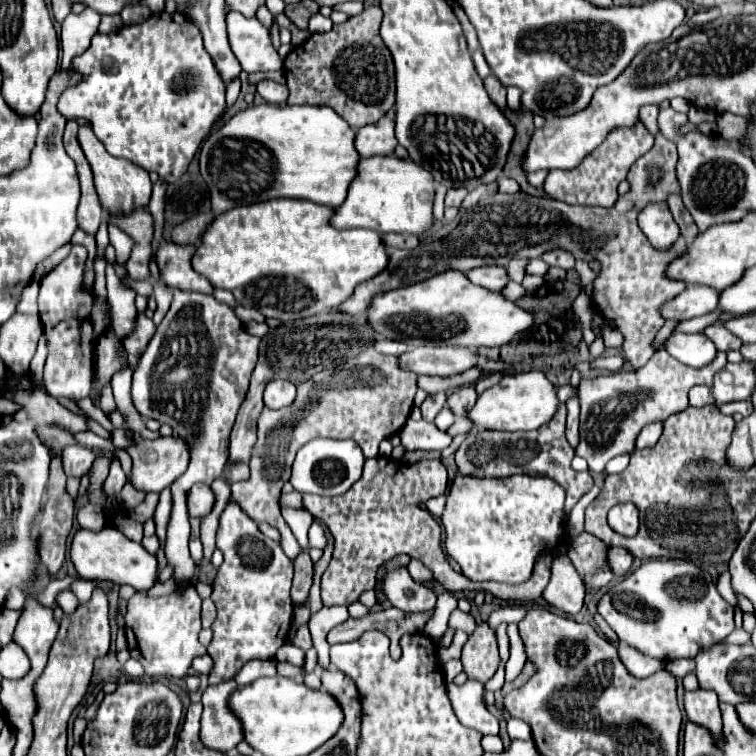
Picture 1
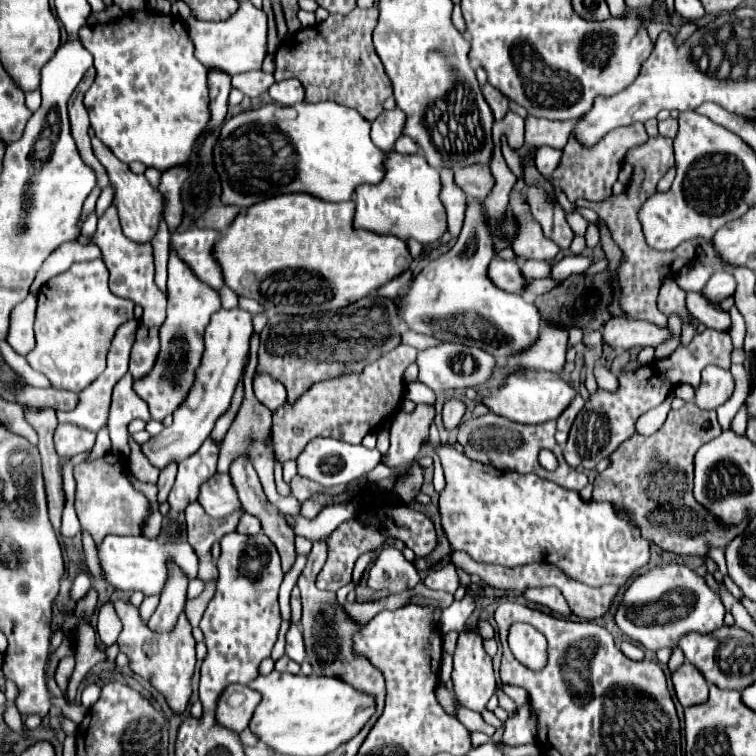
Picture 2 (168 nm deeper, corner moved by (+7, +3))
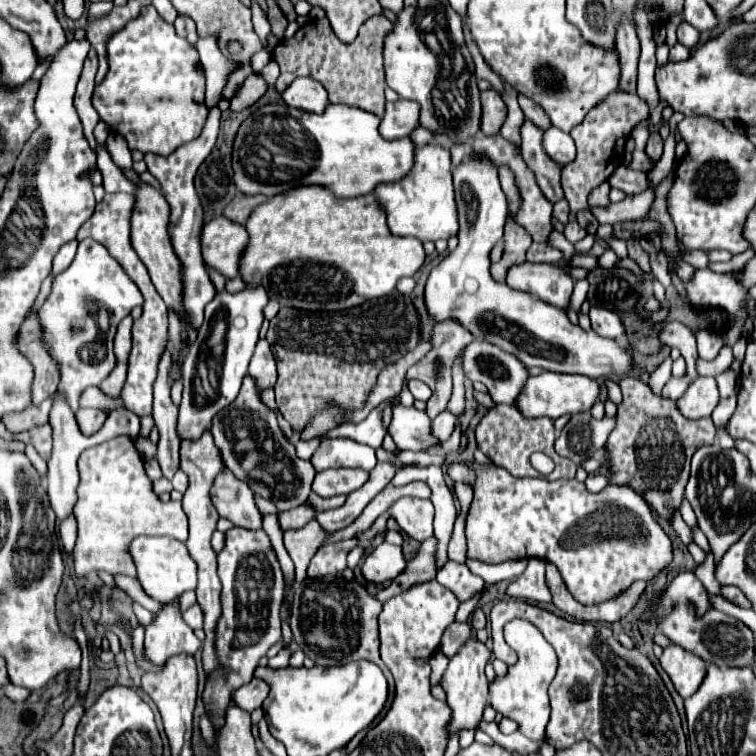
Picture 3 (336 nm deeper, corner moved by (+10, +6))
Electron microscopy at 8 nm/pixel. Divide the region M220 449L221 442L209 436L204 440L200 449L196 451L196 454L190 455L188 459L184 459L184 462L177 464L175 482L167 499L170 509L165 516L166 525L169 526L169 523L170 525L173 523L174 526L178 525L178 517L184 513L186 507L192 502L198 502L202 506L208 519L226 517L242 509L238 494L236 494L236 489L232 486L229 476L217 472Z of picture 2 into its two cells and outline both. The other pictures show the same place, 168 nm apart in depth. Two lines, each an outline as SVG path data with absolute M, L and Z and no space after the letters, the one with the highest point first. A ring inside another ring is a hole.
M209 436L196 454L177 464L175 482L167 499L170 509L165 516L166 525L178 525L178 517L184 513L186 507L192 502L197 502L201 483L205 483L217 473L220 449L221 442Z
M220 472L201 483L197 502L207 513L208 519L226 517L242 509L229 476Z

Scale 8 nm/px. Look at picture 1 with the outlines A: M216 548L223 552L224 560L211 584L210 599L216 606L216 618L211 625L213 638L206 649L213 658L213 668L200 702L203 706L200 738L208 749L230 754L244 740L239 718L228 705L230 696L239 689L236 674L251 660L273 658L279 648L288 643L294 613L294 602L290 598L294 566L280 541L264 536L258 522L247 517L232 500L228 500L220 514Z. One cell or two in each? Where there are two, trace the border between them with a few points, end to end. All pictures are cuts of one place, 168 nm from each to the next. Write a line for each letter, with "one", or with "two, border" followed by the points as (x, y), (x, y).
A: two, border (235, 679), (228, 679), (208, 685)

